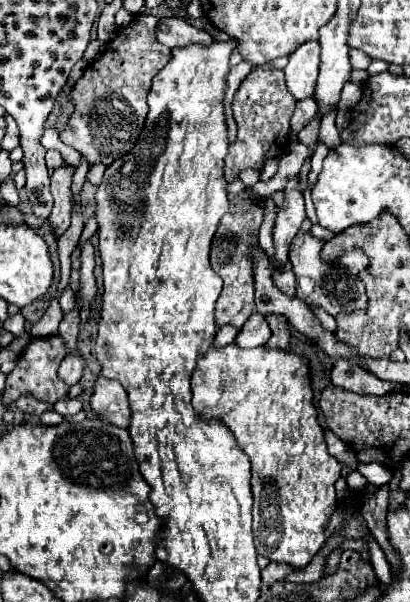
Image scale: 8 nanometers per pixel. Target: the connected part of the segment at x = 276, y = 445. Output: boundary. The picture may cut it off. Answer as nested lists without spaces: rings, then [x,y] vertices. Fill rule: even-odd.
[[[229,344],[221,350],[213,346],[207,356],[197,360],[191,386],[195,414],[203,420],[223,422],[233,432],[239,448],[251,460],[251,488],[255,498],[253,536],[257,554],[269,558],[271,562],[305,568],[325,544],[325,528],[337,508],[335,482],[343,468],[343,464],[339,464],[327,452],[323,430],[317,422],[317,410],[313,406],[307,362],[297,354],[271,352],[265,346],[253,350],[243,350],[235,344]]]

